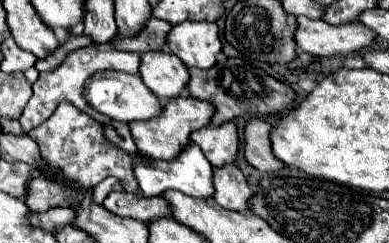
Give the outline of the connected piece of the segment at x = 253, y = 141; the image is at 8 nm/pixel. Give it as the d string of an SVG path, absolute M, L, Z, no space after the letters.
M253 119L245 127L245 159L259 171L279 171L285 167L271 151L271 125Z

